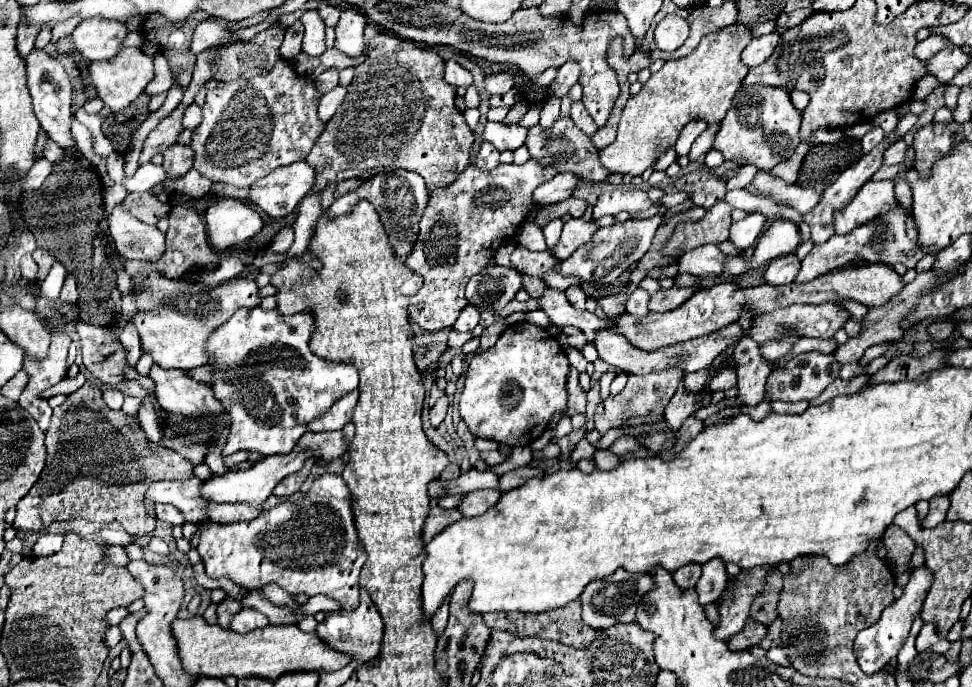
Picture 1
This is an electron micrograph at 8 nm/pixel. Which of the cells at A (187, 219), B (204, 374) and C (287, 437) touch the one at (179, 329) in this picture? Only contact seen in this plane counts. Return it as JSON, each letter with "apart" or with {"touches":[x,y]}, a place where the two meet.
{"A":{"touches":[160,275]},"B":{"touches":[197,366]},"C":{"touches":[222,324]}}

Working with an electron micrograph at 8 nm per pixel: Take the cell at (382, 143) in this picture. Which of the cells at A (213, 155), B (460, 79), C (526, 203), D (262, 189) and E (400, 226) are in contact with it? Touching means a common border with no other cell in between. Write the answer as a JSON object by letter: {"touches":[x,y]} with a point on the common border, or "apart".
{"A":{"touches":[315,142]},"B":{"touches":[445,79]},"C":{"touches":[452,182]},"D":{"touches":[314,171]},"E":{"touches":[405,170]}}

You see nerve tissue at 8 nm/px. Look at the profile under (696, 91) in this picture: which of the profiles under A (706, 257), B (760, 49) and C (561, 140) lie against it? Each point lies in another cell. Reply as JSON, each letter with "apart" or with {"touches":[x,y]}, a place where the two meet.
{"A":"apart","B":{"touches":[741,53]},"C":{"touches":[601,163]}}

